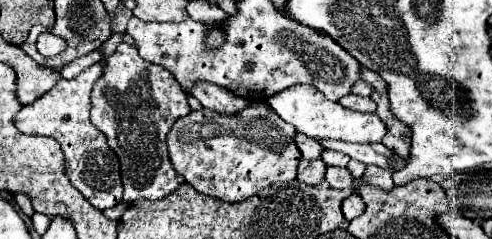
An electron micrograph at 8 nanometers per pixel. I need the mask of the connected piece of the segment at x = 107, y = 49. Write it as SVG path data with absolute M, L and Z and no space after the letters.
M112 33L111 37L105 41L98 50L102 53L104 59L106 59L115 52L117 46L122 42L133 44L133 39L127 33Z

